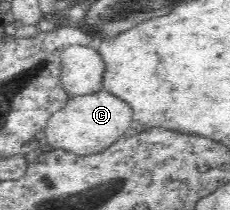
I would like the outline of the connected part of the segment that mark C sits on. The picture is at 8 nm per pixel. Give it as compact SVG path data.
M102 87L98 91L69 95L64 106L58 108L47 120L46 127L40 138L43 148L62 148L78 155L96 153L108 147L116 139L128 134L132 121L132 111L128 103Z

